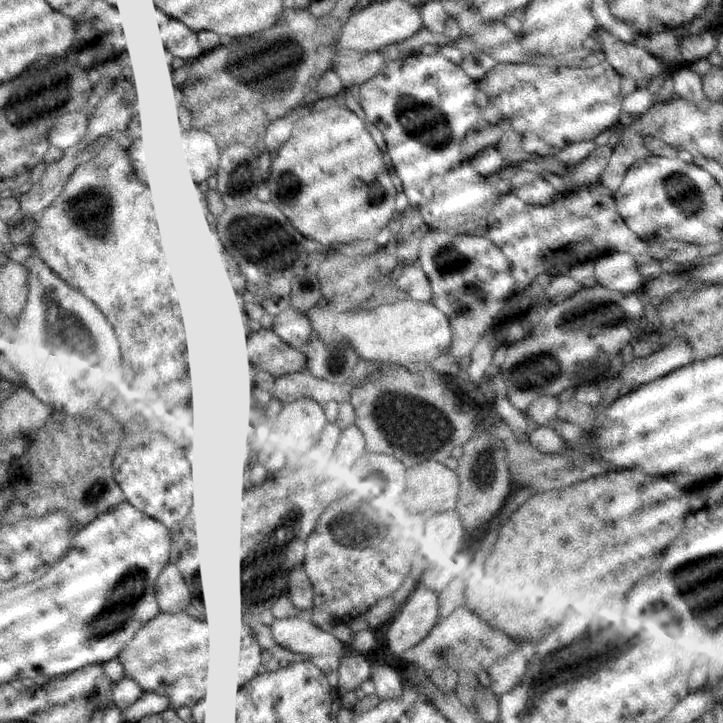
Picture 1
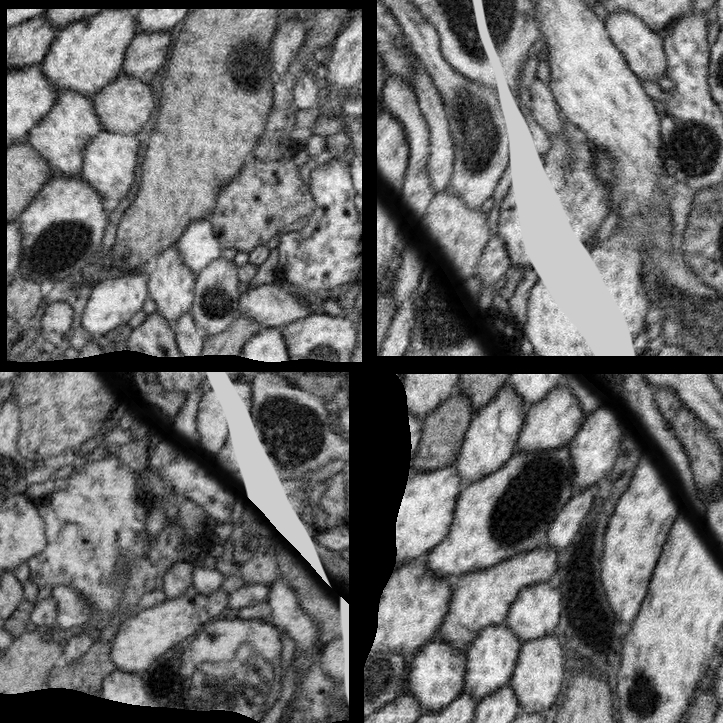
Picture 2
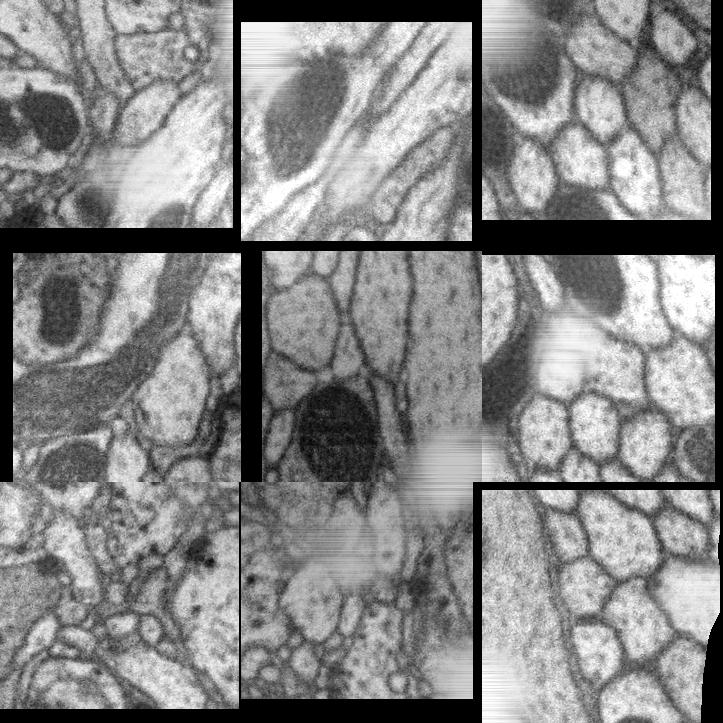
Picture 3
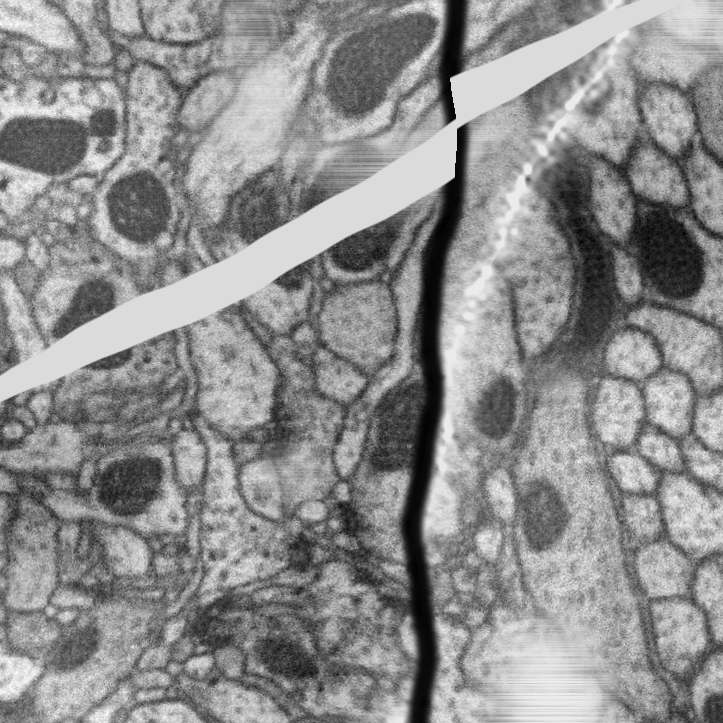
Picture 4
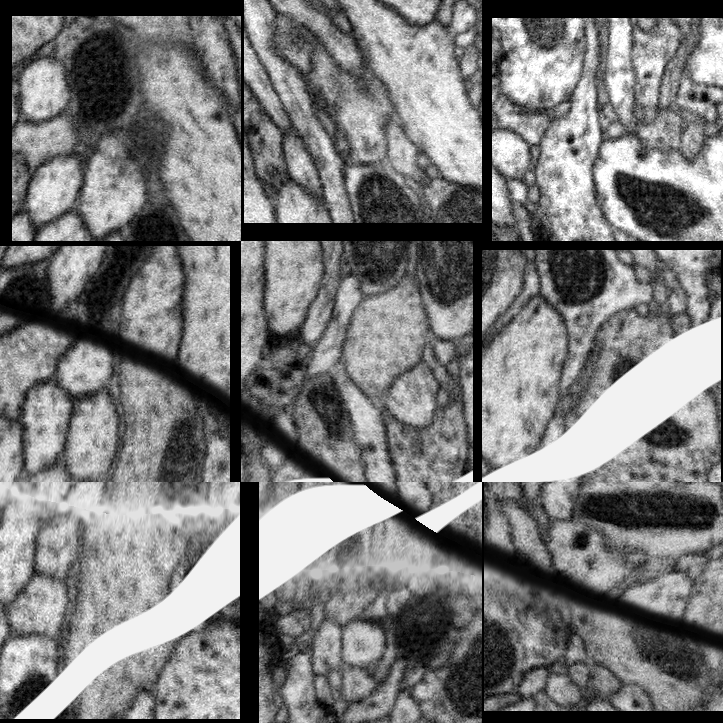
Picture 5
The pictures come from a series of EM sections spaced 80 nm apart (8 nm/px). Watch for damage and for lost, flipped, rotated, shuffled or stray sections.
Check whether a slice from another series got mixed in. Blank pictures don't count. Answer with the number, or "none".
1

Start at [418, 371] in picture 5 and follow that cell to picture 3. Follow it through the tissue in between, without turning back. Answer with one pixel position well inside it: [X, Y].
[286, 386]

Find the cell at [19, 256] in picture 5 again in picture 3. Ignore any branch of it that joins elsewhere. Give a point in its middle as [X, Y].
[581, 160]

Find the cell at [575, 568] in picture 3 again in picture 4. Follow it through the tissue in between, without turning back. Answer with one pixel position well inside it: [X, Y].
[664, 572]

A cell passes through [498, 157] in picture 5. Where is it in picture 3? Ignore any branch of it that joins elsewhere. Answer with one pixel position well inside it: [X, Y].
[147, 112]

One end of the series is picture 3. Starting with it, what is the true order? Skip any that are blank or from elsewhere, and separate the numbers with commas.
3, 2, 4, 5

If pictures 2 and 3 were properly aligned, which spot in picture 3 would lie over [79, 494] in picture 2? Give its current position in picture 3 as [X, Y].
[256, 552]

